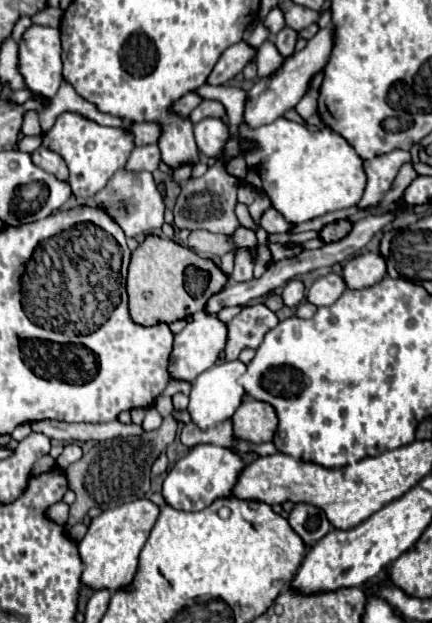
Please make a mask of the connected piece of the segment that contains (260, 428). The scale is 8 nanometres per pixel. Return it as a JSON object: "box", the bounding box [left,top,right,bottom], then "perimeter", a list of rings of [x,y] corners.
{"box":[233,399,279,445],"perimeter":[[[243,399],[241,407],[233,415],[233,429],[237,437],[257,445],[273,441],[277,425],[279,417],[273,405],[257,399]]]}

